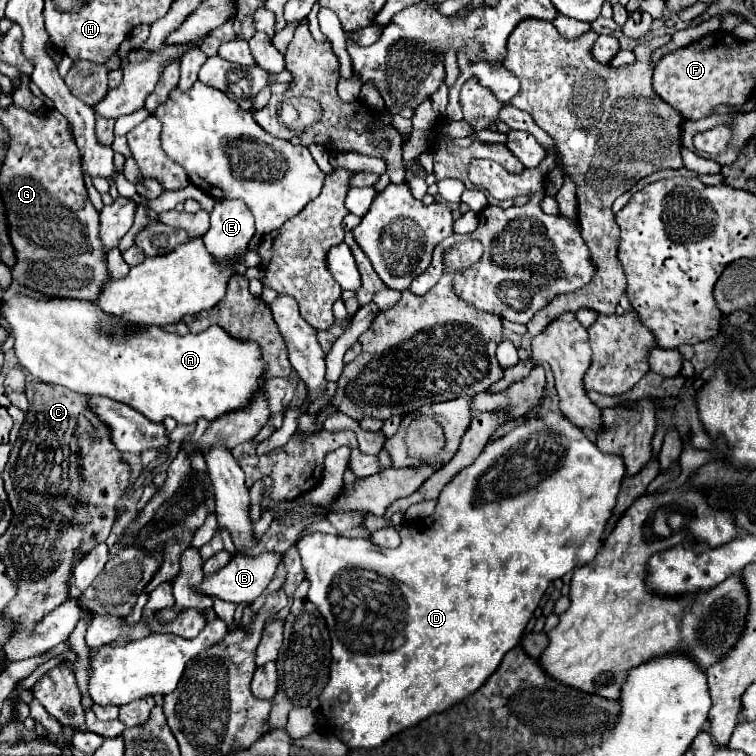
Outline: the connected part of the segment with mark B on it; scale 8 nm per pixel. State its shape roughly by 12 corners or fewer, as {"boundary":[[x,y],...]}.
{"boundary":[[237,554],[193,590],[251,604],[281,556]]}

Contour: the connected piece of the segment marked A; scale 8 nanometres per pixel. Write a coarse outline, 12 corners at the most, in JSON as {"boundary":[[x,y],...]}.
{"boundary":[[95,302],[3,304],[45,384],[151,422],[213,422],[265,388],[259,344],[109,336]]}

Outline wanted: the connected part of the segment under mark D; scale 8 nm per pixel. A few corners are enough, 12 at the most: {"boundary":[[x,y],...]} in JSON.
{"boundary":[[533,416],[397,548],[297,548],[349,748],[473,694],[625,468]]}

